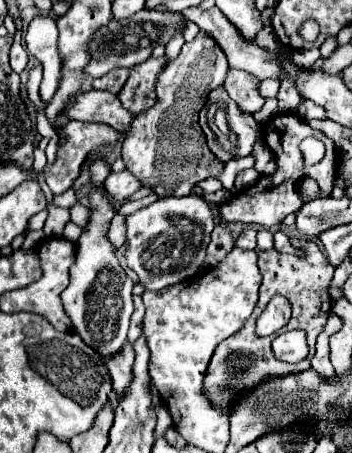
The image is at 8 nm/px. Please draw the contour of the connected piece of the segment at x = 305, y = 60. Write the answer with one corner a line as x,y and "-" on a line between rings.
313,48
311,50
295,50
292,53
292,60
299,66
310,67
320,58
319,49

